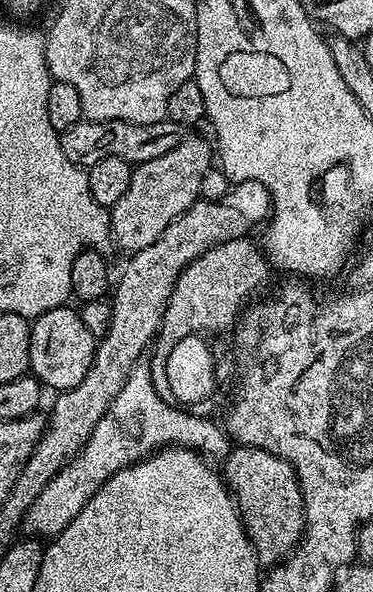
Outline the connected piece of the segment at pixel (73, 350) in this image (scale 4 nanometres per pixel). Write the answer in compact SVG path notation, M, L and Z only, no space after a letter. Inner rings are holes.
M74 307L54 308L30 321L31 341L29 342L30 375L48 389L55 388L56 393L68 392L76 388L89 374L89 366L95 357L97 337L89 334L85 322L81 322ZM51 387L51 388L50 388Z

